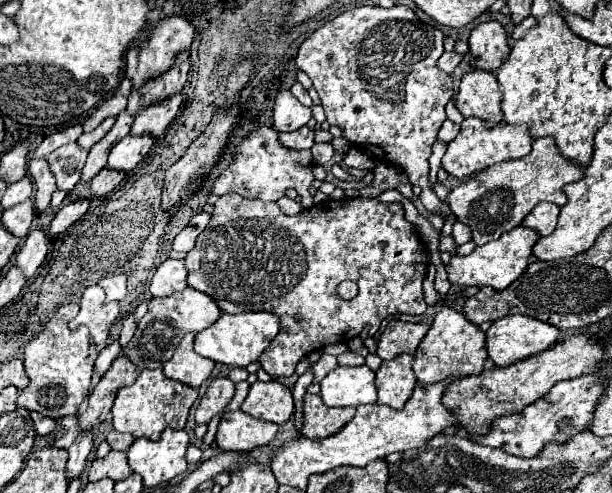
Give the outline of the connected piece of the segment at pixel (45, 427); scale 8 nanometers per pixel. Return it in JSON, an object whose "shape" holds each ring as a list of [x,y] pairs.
{"shape":[[[31,413],[31,419],[35,423],[37,435],[49,435],[55,429],[55,419],[51,419],[51,417],[45,417],[41,413]]]}

